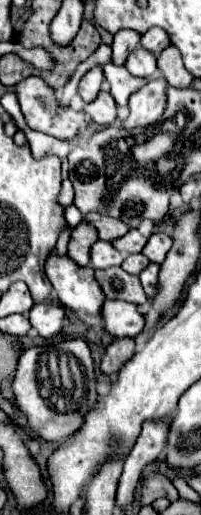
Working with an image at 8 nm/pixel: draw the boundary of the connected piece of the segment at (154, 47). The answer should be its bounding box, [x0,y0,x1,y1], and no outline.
[140,29,170,55]

